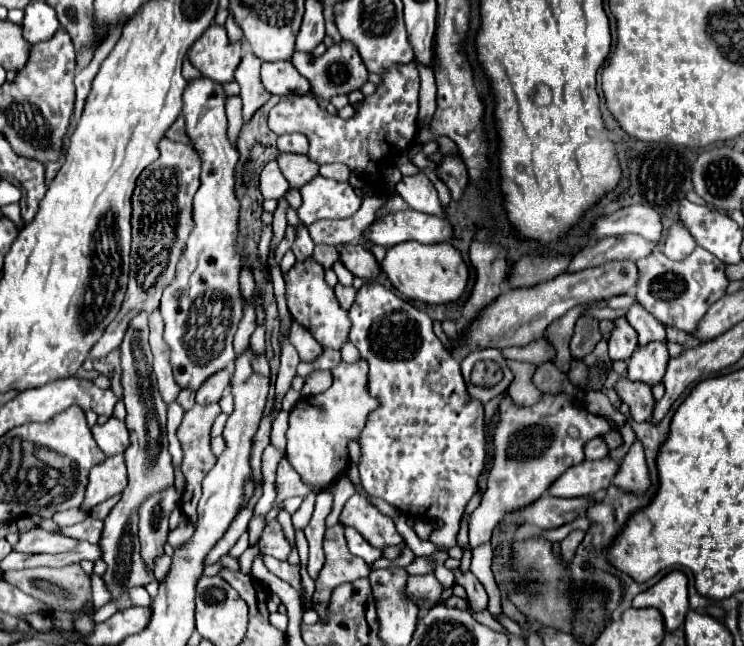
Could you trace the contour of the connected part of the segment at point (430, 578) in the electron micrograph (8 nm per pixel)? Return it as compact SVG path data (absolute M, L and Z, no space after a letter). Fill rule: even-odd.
M426 574L426 576L410 576L406 594L422 608L422 612L428 612L432 606L438 604L442 590L444 586L436 580L436 576Z

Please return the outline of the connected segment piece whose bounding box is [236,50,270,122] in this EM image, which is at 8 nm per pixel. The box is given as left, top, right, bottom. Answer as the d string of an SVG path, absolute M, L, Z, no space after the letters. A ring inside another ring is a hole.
M248 50L236 68L236 82L240 84L240 98L244 102L244 122L250 120L252 114L270 98L270 92L260 80L260 66L262 60Z

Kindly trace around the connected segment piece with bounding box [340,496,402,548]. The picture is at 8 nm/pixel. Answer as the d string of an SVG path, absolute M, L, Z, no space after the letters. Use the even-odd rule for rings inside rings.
M352 496L344 504L340 522L344 526L354 526L376 548L386 548L402 542L402 536L396 532L392 518L384 516L364 496Z

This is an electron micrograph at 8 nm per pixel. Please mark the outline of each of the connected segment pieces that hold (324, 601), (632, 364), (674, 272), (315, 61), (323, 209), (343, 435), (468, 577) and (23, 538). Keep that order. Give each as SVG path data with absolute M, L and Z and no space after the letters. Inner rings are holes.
M342 524L326 528L324 556L324 566L316 578L316 594L312 596L312 608L318 612L320 620L328 618L328 600L340 584L368 578L370 574L370 566L358 556L350 554Z
M664 342L638 346L628 362L628 378L646 382L652 386L664 378L668 360L670 356L668 356L668 348Z
M696 246L684 260L668 260L662 252L652 252L638 262L640 280L636 282L636 298L640 304L662 324L676 326L684 332L692 332L698 320L706 314L710 304L720 300L726 292L728 278L724 274L724 262L716 260L710 252Z
M340 40L338 44L330 46L318 58L314 58L310 52L296 52L292 56L292 64L304 78L308 78L312 92L324 100L330 100L336 94L348 94L352 90L358 90L368 80L368 70L364 68L360 54L356 52L356 46L348 44L346 40Z
M324 176L312 178L302 190L302 206L298 210L300 220L310 226L322 218L310 216L326 216L326 218L350 218L358 212L362 200L354 194L348 182L336 182Z
M364 358L354 364L342 360L336 368L332 368L332 378L334 382L326 392L310 398L300 398L300 402L290 412L290 428L286 432L288 460L292 462L304 484L312 486L312 494L306 494L300 508L292 514L296 528L308 526L314 512L316 494L348 470L348 442L358 442L368 416L376 408L380 408L380 400L374 400L374 396L370 396L368 392L368 362Z
M454 570L454 576L456 576L458 584L462 584L466 588L466 596L468 596L472 612L486 610L488 608L488 594L486 594L484 586L480 584L480 580L472 572L462 574L460 570Z
M42 528L30 530L20 534L18 544L12 548L14 552L24 552L24 554L58 554L58 552L68 552L78 544L78 540L62 536L62 534L50 534Z

